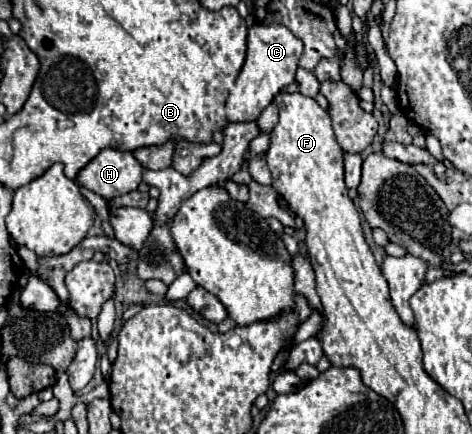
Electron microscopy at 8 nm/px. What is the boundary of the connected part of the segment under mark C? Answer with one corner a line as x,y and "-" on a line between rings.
254,24
248,30
248,54
246,62
238,74
234,88
226,100
226,114
230,122
250,122
260,116
260,112
274,100
274,96
294,82
298,60
302,54
300,38
296,38
284,26

